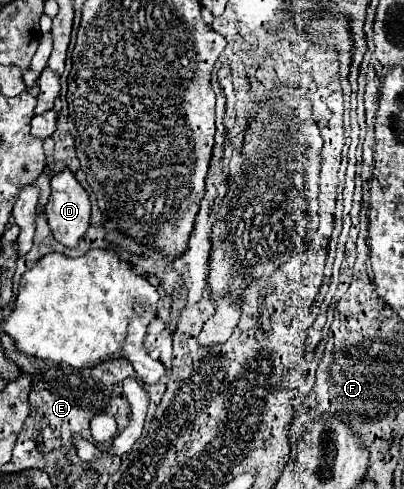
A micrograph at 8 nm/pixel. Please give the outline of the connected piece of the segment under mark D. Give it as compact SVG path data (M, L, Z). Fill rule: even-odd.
M70 170L52 178L52 194L44 206L52 236L68 248L76 248L90 226L90 196Z

